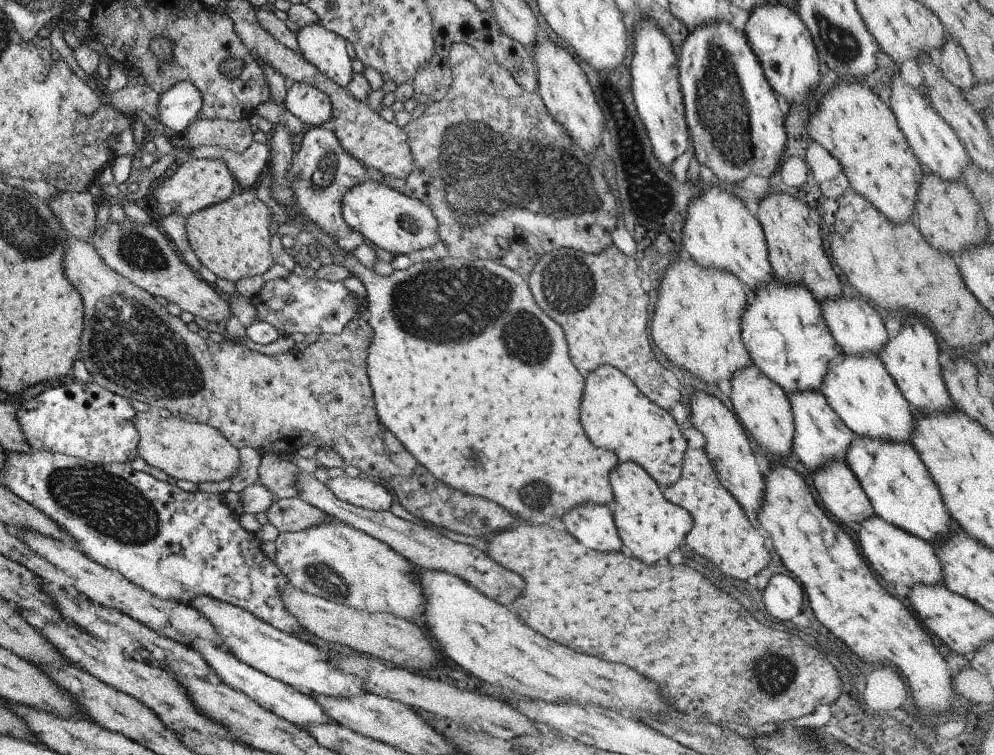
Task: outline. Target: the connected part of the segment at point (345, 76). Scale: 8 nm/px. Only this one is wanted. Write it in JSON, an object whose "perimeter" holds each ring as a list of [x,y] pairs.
{"perimeter":[[[319,23],[302,26],[294,35],[299,54],[321,74],[345,88],[352,72],[344,38]]]}

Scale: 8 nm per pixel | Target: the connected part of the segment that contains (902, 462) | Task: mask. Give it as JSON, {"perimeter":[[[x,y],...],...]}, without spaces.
{"perimeter":[[[852,433],[844,460],[861,485],[873,514],[931,544],[950,535],[954,524],[943,506],[936,484],[911,444]]]}

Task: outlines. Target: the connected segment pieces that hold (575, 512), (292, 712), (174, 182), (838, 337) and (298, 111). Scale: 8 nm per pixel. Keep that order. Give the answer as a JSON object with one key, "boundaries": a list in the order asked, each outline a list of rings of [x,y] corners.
{"boundaries":[[[[586,502],[571,507],[560,519],[564,530],[587,548],[601,552],[621,548],[610,505]]],[[[192,641],[191,648],[201,655],[201,658],[216,672],[223,683],[229,685],[233,690],[246,694],[253,702],[256,702],[261,708],[271,711],[275,716],[284,718],[298,727],[334,722],[312,695],[303,694],[292,686],[251,668],[248,664],[235,658],[229,651],[201,641]]],[[[184,158],[170,178],[161,179],[153,185],[147,200],[159,208],[161,216],[177,213],[188,217],[190,214],[229,198],[236,180],[221,159]]],[[[841,292],[838,297],[824,298],[818,306],[825,326],[827,326],[827,330],[829,330],[841,354],[873,353],[876,357],[878,356],[880,348],[888,338],[880,315],[873,307],[869,306],[867,300],[857,298],[857,296],[845,298]]],[[[288,83],[283,106],[303,124],[312,127],[329,126],[332,106],[327,95],[307,83]]]]}

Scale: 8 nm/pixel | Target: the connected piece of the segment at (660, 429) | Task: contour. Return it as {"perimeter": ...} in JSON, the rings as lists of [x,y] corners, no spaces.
{"perimeter":[[[599,365],[584,376],[584,387],[578,411],[580,425],[593,446],[614,452],[619,463],[631,461],[638,464],[661,489],[679,478],[686,443],[678,424],[669,411],[643,396],[631,379],[627,378],[618,368]]]}

